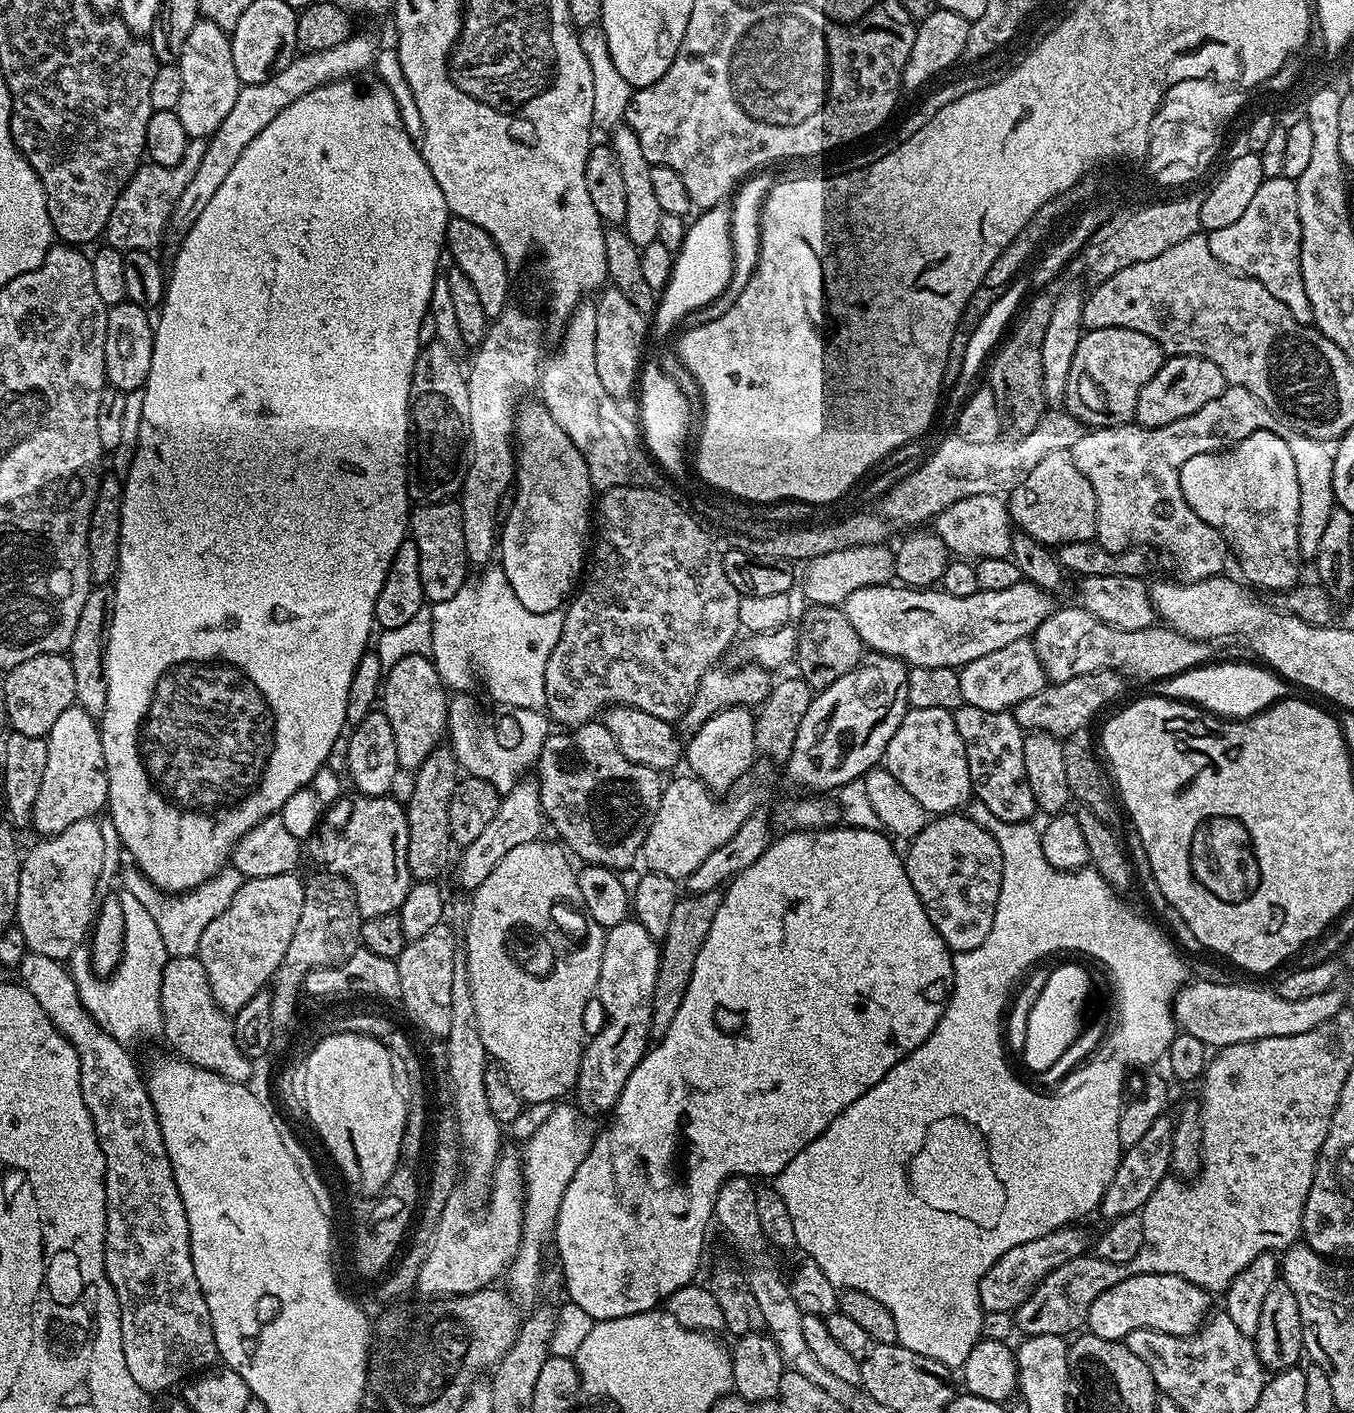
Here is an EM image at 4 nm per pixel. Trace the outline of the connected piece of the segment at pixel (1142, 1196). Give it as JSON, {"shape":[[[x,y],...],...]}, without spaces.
{"shape":[[[1162,1115],[1156,1119],[1154,1126],[1150,1126],[1150,1130],[1146,1130],[1146,1135],[1139,1142],[1123,1149],[1118,1170],[1114,1170],[1114,1178],[1110,1178],[1110,1186],[1106,1186],[1106,1194],[1098,1209],[1099,1215],[1105,1216],[1105,1221],[1111,1222],[1131,1212],[1139,1213],[1146,1198],[1158,1190],[1158,1182],[1169,1175],[1172,1129],[1173,1121],[1167,1115]]]}

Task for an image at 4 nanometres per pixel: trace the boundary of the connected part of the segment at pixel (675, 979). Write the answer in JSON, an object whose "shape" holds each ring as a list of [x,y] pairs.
{"shape":[[[714,891],[684,894],[677,899],[670,926],[660,944],[658,978],[654,982],[654,1002],[650,1010],[650,1036],[653,1041],[663,1040],[666,1030],[670,1030],[670,1022],[674,1022],[678,1014],[678,1006],[682,1006],[682,998],[686,998],[690,977],[694,975],[694,962],[698,962],[698,954],[702,950],[702,942],[706,942],[706,934],[710,934],[714,914],[718,914],[720,897],[721,893]]]}

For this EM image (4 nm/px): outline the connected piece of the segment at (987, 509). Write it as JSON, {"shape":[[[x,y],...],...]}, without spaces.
{"shape":[[[978,494],[954,502],[954,506],[938,513],[934,530],[942,538],[949,553],[956,558],[1002,558],[1012,550],[1014,525],[1008,514],[1008,505],[1000,496]]]}

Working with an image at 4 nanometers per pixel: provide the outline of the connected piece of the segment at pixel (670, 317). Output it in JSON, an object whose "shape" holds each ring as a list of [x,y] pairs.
{"shape":[[[724,201],[701,211],[695,222],[687,230],[683,246],[677,252],[671,280],[664,288],[650,324],[651,333],[666,337],[670,330],[681,323],[688,312],[709,304],[724,292],[732,277],[732,230],[734,212],[731,205]]]}

